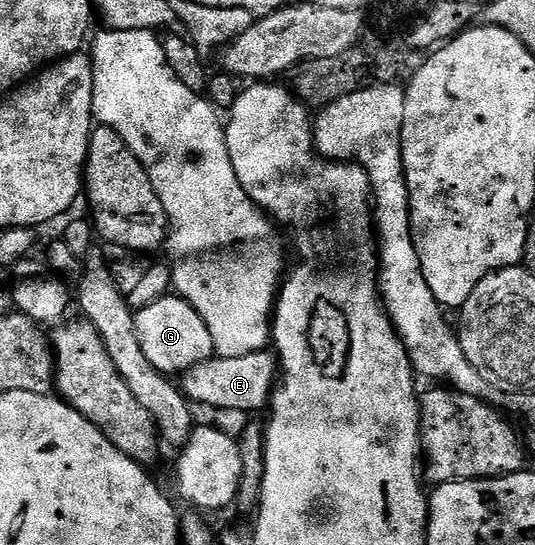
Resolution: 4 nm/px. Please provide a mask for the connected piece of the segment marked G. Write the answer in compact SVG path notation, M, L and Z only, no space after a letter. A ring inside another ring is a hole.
M179 296L159 298L148 306L139 307L135 311L135 315L138 344L142 346L142 353L146 356L146 360L150 360L150 364L154 366L159 374L183 376L190 368L194 368L205 362L207 358L213 357L214 351L210 340L210 328L206 328L202 316L198 316L198 312L194 312L194 308L185 298Z

